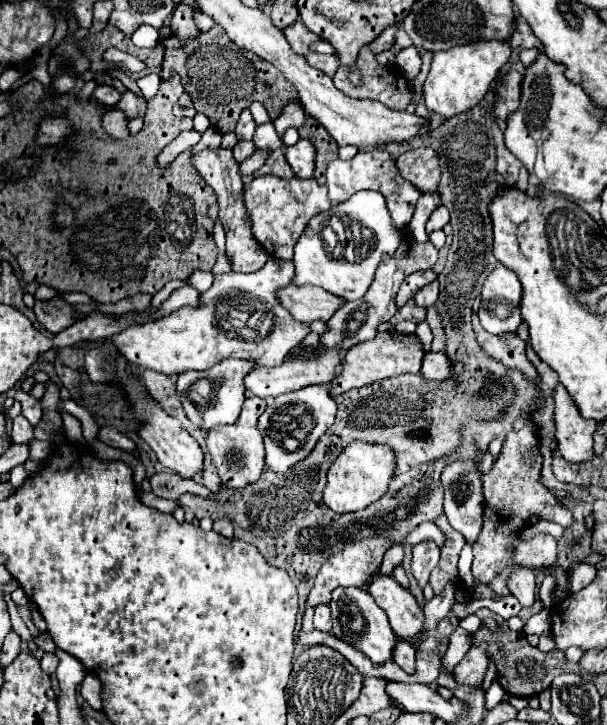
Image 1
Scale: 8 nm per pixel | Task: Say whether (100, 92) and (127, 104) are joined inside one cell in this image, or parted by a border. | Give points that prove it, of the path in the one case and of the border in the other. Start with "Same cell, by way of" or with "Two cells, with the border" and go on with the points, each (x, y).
Two cells, with the border (102, 106), (115, 106), (120, 101), (121, 94)

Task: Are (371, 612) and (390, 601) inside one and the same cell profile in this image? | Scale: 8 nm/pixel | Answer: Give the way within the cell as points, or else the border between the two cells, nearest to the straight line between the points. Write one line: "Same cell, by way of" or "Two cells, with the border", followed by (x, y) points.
Two cells, with the border (366, 589), (368, 594), (371, 594), (372, 598), (374, 598), (376, 604), (385, 610), (390, 626), (397, 637)

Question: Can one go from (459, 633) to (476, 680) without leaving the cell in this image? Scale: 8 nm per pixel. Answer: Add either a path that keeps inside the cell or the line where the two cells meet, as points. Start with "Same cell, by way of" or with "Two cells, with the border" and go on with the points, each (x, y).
Two cells, with the border (452, 674), (454, 668), (464, 659), (470, 646), (474, 644)

